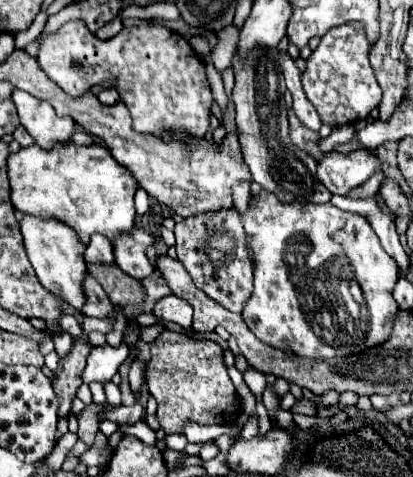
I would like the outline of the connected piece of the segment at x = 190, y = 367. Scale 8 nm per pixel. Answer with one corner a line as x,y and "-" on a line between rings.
163,331
151,343
151,361
147,365
147,387
157,399
157,419
163,431
181,433
185,421
195,423
231,423
241,409
241,399
227,375
223,349
209,339
191,339
181,333

